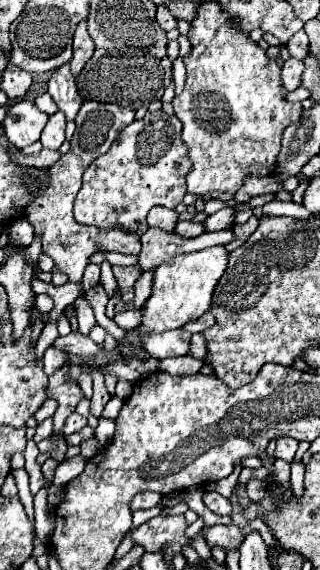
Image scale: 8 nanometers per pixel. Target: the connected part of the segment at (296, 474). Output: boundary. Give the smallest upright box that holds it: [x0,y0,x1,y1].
[290,461,304,497]

